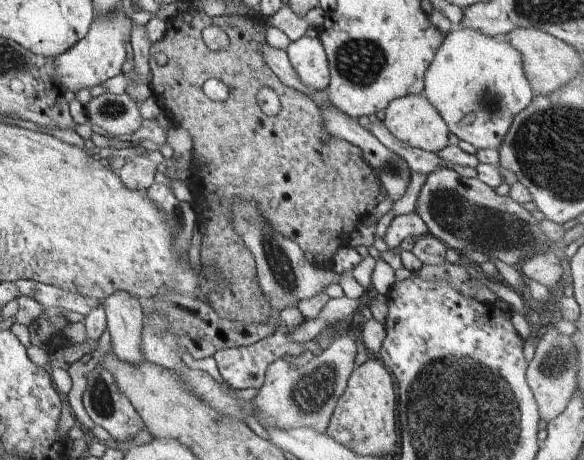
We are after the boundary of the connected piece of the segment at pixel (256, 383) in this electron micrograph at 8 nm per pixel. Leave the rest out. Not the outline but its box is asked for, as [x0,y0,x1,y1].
[213,330,306,390]

